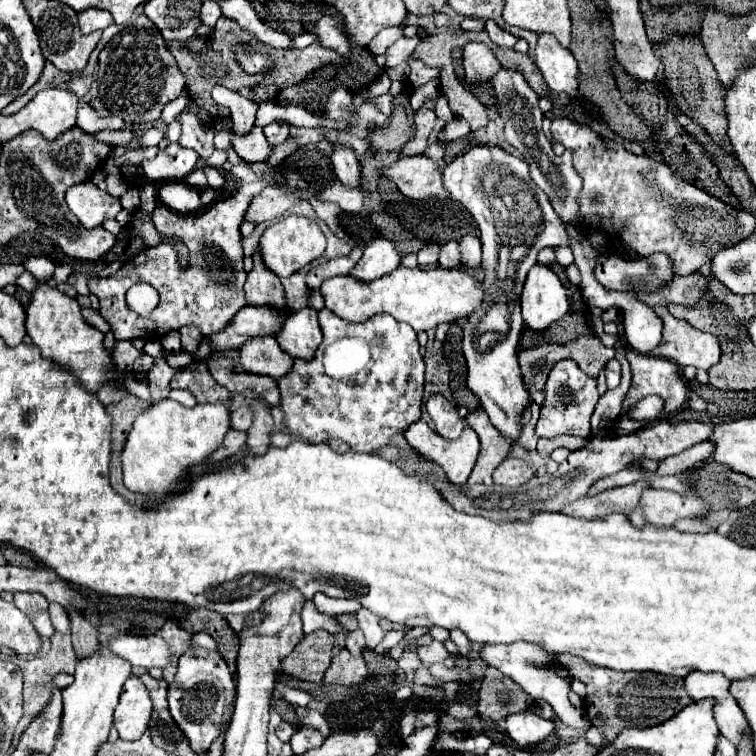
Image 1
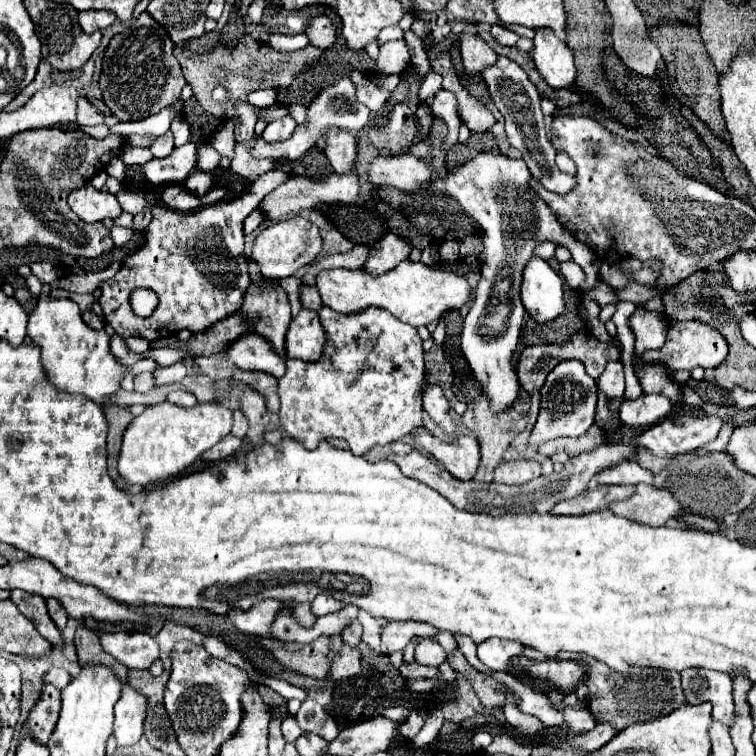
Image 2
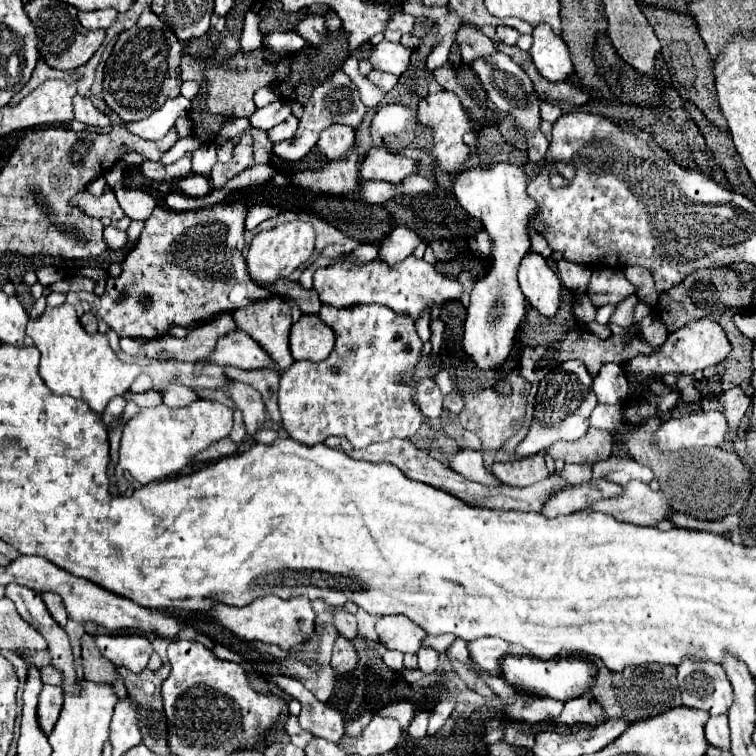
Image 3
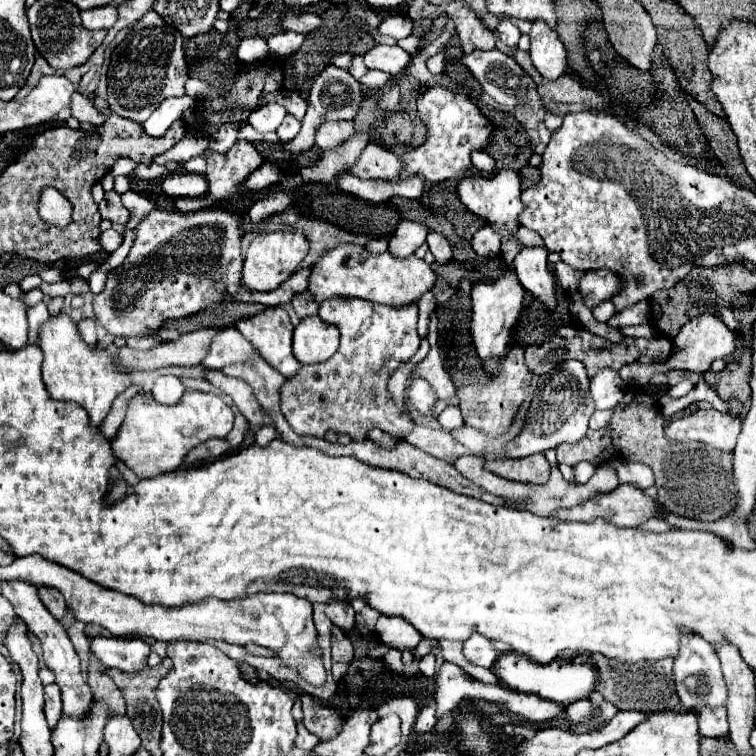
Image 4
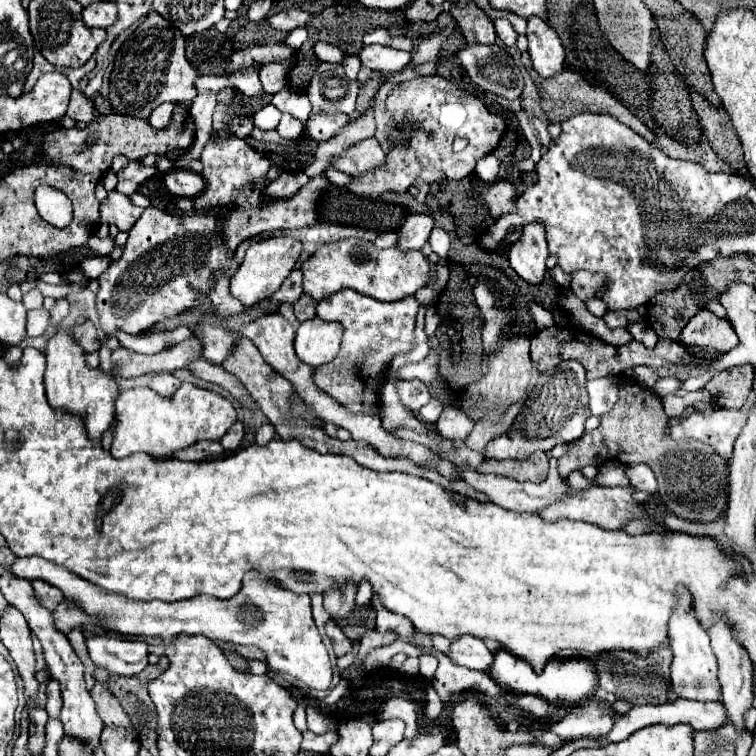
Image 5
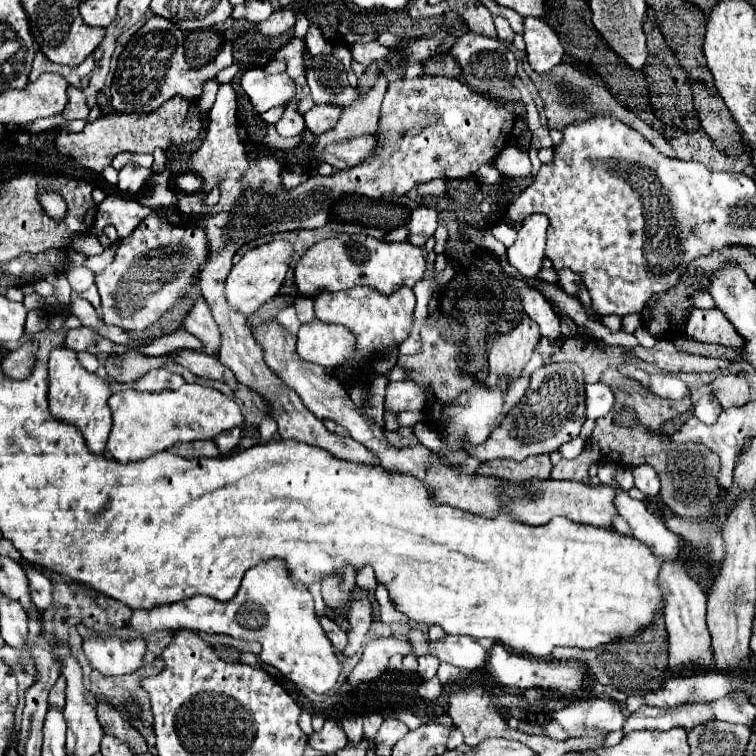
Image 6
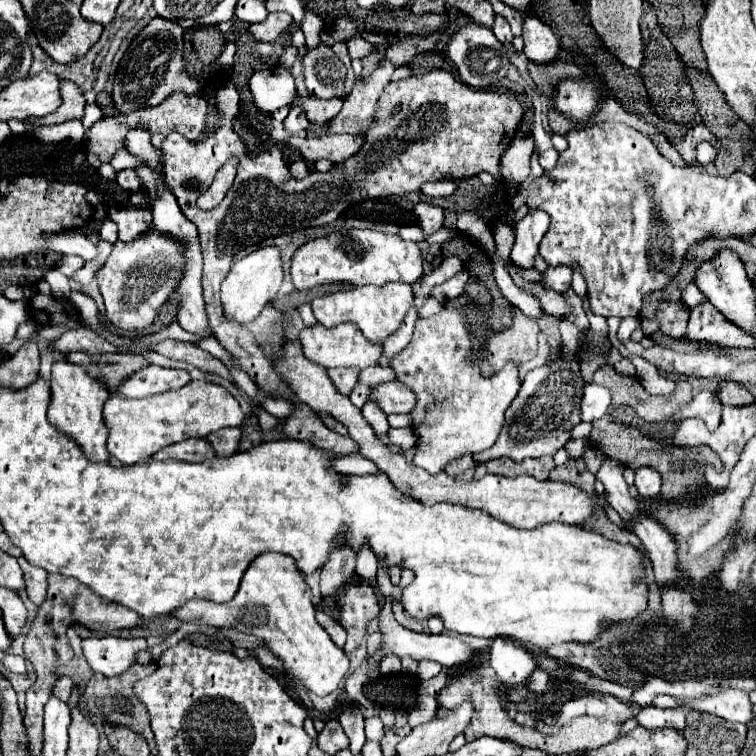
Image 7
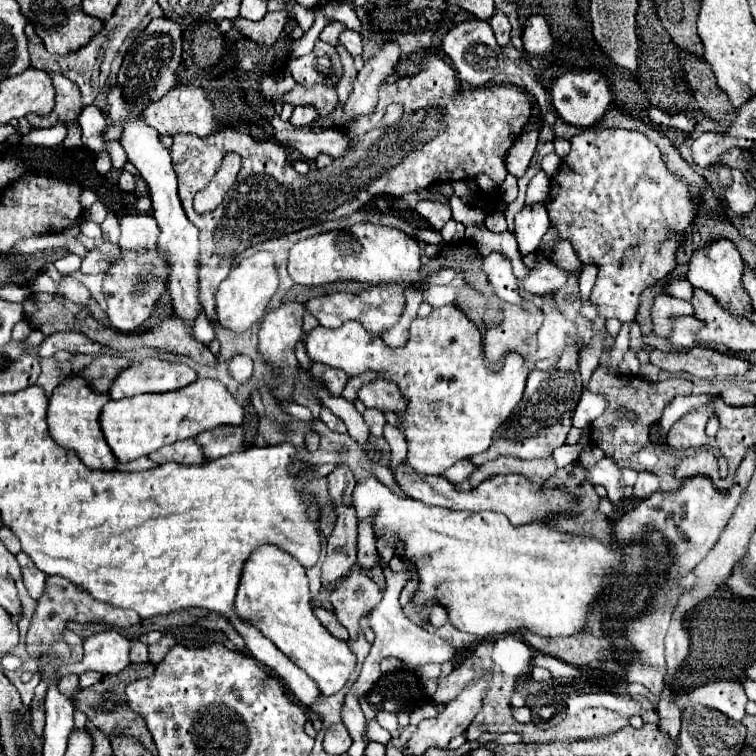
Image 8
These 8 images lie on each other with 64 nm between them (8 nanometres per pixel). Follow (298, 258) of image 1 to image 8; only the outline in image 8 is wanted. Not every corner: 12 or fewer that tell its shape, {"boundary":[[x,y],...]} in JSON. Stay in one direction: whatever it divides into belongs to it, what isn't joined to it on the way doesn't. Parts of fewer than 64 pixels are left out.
{"boundary":[[270,252],[232,268],[218,288],[220,326],[242,334],[278,290]]}

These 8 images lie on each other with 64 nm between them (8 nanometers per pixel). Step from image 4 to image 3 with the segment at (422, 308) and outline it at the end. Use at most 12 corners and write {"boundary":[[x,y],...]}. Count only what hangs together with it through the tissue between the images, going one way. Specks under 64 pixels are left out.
{"boundary":[[429,311],[416,321],[416,331],[423,342],[430,339]]}

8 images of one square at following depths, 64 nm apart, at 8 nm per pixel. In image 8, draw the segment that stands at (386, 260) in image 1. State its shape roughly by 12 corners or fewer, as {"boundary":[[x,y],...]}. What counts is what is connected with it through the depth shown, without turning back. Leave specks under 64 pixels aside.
{"boundary":[[422,200],[416,212],[428,220],[432,230],[452,218],[450,206]]}

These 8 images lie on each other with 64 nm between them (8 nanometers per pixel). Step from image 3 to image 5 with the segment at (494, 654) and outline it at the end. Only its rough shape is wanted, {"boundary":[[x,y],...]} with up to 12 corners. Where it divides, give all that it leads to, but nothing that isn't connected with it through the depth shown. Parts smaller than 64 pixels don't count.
{"boundary":[[480,638],[452,642],[452,662],[486,670],[492,652]]}

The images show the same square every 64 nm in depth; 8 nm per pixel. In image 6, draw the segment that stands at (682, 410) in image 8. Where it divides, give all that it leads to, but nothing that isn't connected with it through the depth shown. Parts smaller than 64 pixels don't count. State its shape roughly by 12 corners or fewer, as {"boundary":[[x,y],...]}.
{"boundary":[[708,394],[694,408],[694,414],[706,422],[714,424],[720,414],[718,400]]}

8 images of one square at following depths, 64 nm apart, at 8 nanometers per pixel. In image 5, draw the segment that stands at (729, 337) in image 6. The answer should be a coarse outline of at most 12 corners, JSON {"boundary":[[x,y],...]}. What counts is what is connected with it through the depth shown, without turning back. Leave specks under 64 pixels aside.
{"boundary":[[700,310],[678,342],[706,360],[736,348],[738,336],[726,320]]}

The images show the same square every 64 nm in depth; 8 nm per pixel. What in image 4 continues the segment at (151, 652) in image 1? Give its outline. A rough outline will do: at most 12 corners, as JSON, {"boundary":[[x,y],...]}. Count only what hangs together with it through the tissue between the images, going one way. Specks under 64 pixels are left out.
{"boundary":[[96,636],[104,666],[140,672],[150,646],[138,636]]}

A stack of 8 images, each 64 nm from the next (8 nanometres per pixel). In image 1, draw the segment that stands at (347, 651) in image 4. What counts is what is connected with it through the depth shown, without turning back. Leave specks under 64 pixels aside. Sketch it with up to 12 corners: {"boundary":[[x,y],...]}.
{"boundary":[[344,648],[324,676],[328,684],[352,686],[368,678],[362,656]]}

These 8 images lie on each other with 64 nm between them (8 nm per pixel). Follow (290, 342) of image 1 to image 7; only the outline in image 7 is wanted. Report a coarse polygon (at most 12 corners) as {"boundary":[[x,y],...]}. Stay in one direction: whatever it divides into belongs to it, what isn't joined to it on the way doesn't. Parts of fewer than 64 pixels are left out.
{"boundary":[[348,322],[300,332],[304,356],[324,368],[378,366],[382,346]]}

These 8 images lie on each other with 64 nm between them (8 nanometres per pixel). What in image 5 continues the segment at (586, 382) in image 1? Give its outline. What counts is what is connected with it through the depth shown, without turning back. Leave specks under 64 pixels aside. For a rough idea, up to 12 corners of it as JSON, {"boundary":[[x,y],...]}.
{"boundary":[[566,360],[484,452],[524,460],[584,434],[586,372]]}

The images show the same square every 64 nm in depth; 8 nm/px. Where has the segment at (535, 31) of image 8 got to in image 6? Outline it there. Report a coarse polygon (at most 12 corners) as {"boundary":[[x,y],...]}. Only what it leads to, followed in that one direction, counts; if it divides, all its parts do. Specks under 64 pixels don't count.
{"boundary":[[524,18],[528,62],[538,74],[564,58],[560,38],[540,18]]}

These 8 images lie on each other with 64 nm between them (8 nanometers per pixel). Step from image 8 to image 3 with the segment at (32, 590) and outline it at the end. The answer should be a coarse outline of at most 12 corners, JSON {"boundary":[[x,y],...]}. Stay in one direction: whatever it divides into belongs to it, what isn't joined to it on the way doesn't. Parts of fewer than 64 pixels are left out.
{"boundary":[[42,594],[48,612],[60,626],[66,626],[68,616],[60,596]]}

